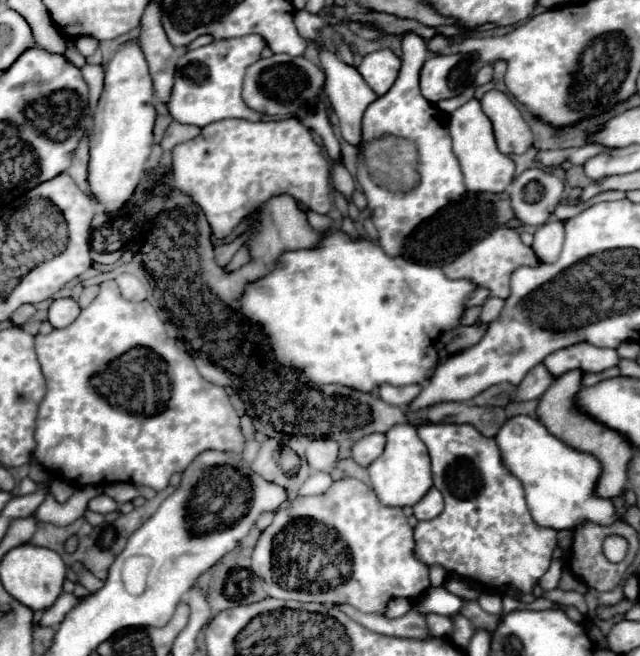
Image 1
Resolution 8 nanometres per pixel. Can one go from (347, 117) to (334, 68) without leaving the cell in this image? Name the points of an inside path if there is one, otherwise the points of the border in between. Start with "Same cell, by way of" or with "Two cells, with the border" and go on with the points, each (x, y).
Same cell, by way of (347, 109)

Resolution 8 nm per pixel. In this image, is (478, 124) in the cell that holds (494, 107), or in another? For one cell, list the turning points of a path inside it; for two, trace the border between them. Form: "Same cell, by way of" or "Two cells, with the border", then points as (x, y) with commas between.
Two cells, with the border (480, 100), (481, 107), (483, 108), (485, 115), (489, 117), (489, 119), (491, 120), (497, 147), (500, 149), (500, 152), (502, 154), (510, 156)

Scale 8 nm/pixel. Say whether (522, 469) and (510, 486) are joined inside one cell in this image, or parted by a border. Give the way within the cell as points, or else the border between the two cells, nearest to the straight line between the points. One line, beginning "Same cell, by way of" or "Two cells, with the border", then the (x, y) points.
Two cells, with the border (495, 438), (507, 469), (523, 484), (527, 505), (533, 516), (533, 521), (541, 527), (554, 529), (558, 532)

